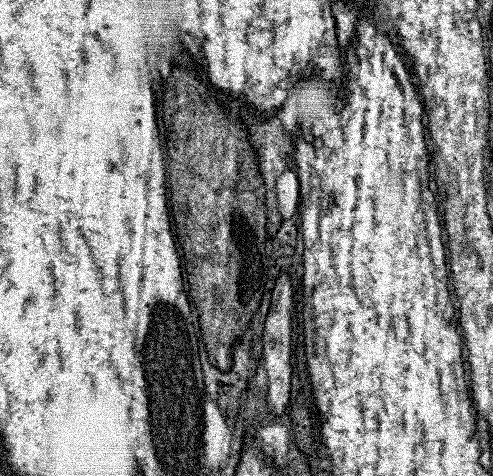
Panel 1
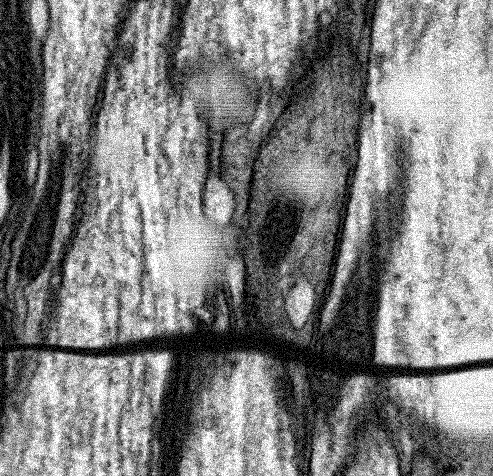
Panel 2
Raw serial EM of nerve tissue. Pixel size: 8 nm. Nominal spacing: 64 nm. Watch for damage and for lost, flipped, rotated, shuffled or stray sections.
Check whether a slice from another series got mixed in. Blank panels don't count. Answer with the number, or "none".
none

